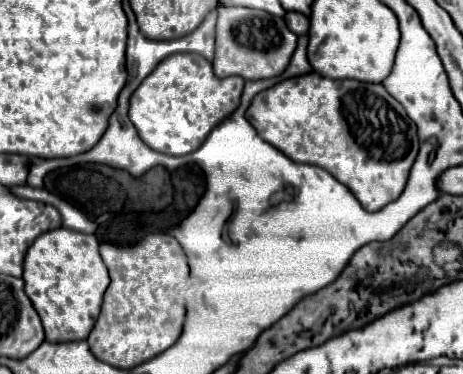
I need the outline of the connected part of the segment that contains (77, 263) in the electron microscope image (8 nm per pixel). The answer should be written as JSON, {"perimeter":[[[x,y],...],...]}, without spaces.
{"perimeter":[[[66,227],[46,231],[30,245],[24,257],[22,279],[26,281],[26,295],[42,319],[46,341],[52,343],[80,341],[88,337],[98,319],[102,295],[110,283],[96,235]]]}

